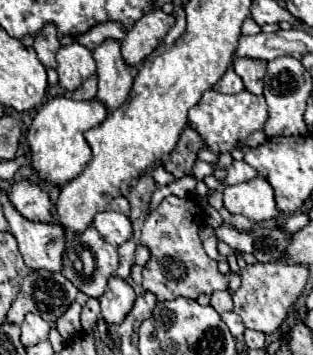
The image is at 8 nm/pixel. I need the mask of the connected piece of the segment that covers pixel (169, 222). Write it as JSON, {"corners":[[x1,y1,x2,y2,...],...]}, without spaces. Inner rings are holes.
{"corners":[[166,196,162,204,148,214,142,226,140,244,150,250,150,260,144,266,142,288,156,294,160,302,174,300,178,296,198,298,200,294,212,294,216,290,228,290,228,276,218,272,218,262,208,258,198,236,200,206,192,198]]}

